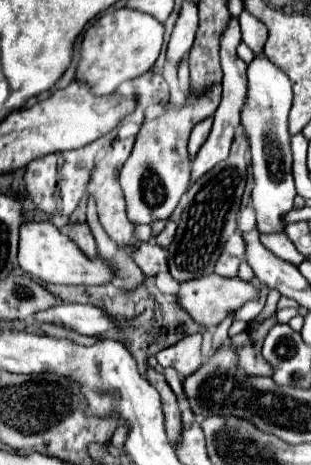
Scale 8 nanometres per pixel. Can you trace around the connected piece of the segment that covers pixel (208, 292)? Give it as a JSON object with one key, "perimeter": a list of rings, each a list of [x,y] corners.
{"perimeter":[[[205,275],[203,279],[193,279],[191,283],[181,283],[179,289],[179,303],[181,307],[201,325],[215,327],[219,325],[227,315],[235,313],[239,307],[243,307],[247,301],[259,297],[259,287],[255,287],[251,281],[241,281],[239,277],[225,279],[219,275]]]}

